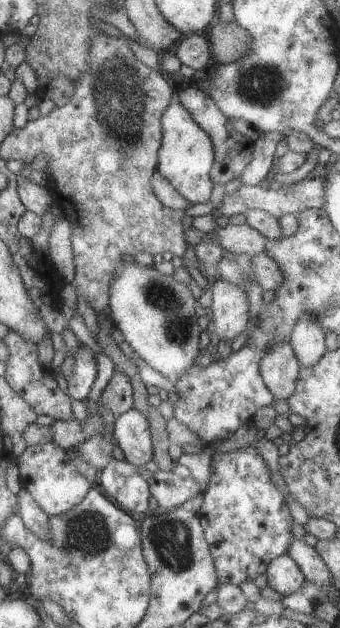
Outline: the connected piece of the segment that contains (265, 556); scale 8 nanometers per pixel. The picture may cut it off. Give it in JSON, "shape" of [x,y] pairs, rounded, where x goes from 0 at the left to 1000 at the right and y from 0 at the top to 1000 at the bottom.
{"shape":[[[747,709],[724,715],[632,725],[621,763],[606,774],[597,801],[579,817],[591,823],[609,860],[626,877],[650,932],[706,933],[726,924],[747,924],[759,916],[785,912],[794,896],[847,881],[853,868],[868,861],[865,849],[859,849],[859,830],[868,830],[868,820],[844,799],[844,790],[806,768],[782,731]]]}

